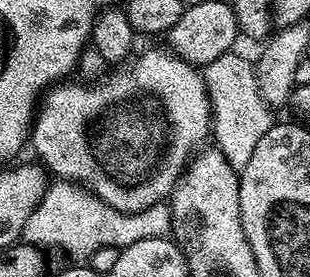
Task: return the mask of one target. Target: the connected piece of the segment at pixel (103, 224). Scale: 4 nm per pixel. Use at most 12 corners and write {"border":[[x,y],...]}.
{"border":[[56,180],[26,220],[25,243],[91,255],[115,230],[172,229],[167,205],[110,208]]}

